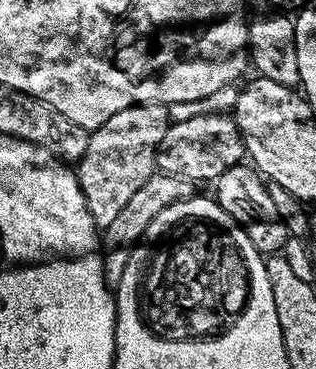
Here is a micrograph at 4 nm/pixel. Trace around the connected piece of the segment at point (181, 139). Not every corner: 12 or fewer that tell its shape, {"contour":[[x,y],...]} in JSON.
{"contour":[[233,115],[171,123],[156,168],[217,181],[243,163]]}

